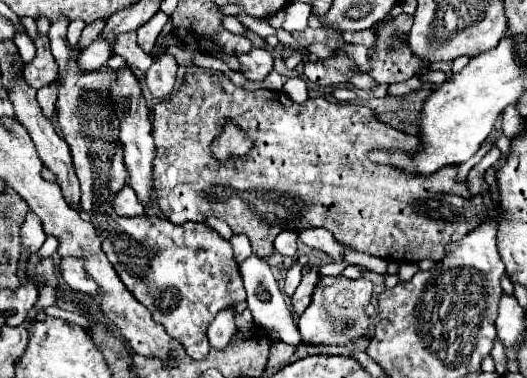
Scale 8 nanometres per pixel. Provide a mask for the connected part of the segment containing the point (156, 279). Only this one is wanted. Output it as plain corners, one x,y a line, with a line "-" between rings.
60,17
50,25
48,37
52,55
58,63
58,123
72,151
74,171
82,189
80,205
90,215
102,241
102,251
108,255
126,289
152,313
152,319
160,323
170,337
186,347
186,353
192,359
204,359
210,349
206,329
216,313
246,299
232,245
202,223
174,225
166,217
144,215
124,219
114,213
110,205
112,185
126,185
128,179
122,143
118,139
120,123
106,91
116,79
116,71
80,71
76,63
78,53
74,53
78,45
70,45
66,39
68,23
66,17

